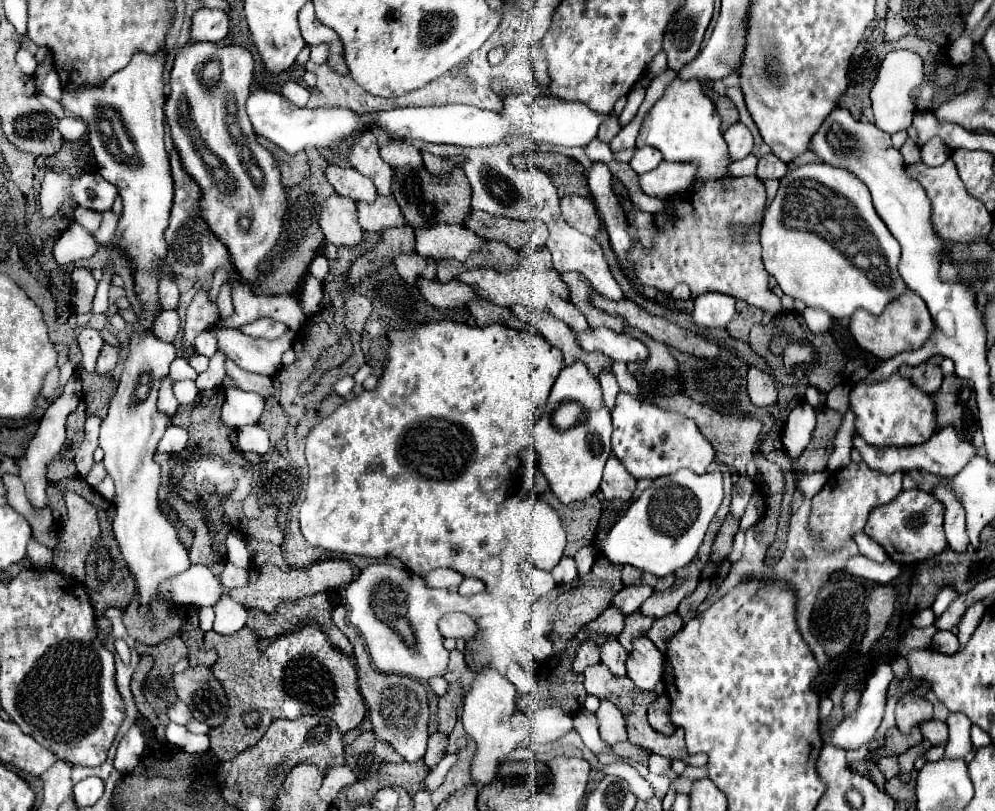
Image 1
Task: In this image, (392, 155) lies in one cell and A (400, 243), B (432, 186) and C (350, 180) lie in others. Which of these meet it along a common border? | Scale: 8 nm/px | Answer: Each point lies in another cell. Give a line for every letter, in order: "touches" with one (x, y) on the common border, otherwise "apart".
A: apart
B: touches (409, 167)
C: apart

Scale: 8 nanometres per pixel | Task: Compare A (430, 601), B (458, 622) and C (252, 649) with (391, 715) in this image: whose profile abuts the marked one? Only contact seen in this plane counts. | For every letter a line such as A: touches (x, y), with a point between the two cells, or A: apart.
A: touches (369, 654)
B: apart
C: touches (358, 685)

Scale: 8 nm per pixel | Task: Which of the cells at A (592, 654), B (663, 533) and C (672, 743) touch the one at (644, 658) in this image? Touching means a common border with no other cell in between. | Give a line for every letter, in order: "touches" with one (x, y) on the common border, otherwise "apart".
A: apart
B: apart
C: touches (640, 688)

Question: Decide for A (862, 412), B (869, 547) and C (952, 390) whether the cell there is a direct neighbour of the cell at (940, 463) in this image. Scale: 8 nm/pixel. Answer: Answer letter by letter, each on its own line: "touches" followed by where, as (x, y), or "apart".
A: touches (892, 446)
B: apart
C: touches (957, 432)

